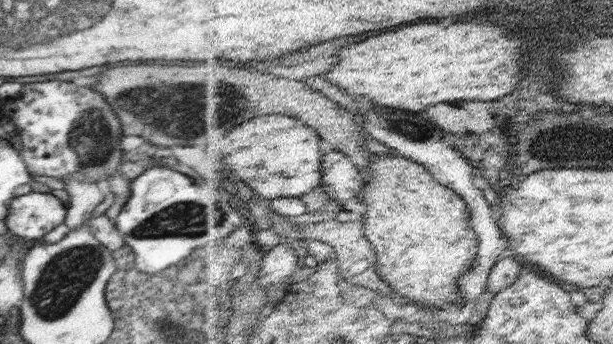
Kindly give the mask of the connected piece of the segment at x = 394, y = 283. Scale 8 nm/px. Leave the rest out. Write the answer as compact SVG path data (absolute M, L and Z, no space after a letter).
M376 155L369 160L369 174L368 183L365 184L364 194L362 199L366 202L367 211L366 217L366 235L368 239L374 244L375 250L378 255L378 266L382 277L391 283L391 286L396 290L400 299L410 301L413 306L425 306L425 310L453 307L456 309L457 304L465 304L465 300L462 297L462 290L460 289L459 281L464 274L467 274L477 262L477 254L479 254L479 237L477 232L469 226L469 218L471 218L471 212L467 202L463 200L461 194L457 194L453 188L445 186L436 179L433 172L430 172L424 164L419 164L416 160L410 160L409 158L403 158L395 155Z

